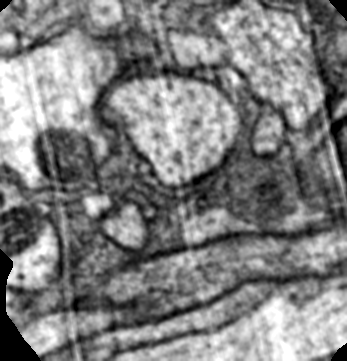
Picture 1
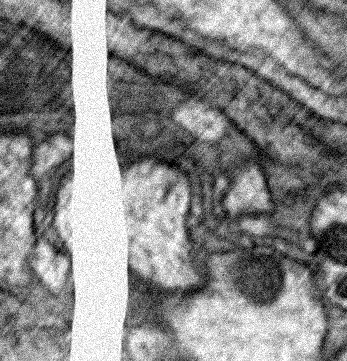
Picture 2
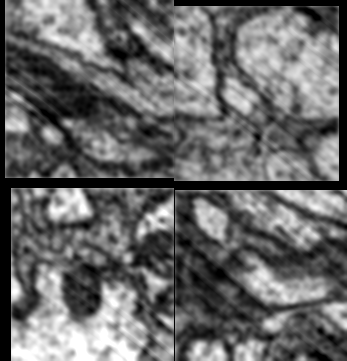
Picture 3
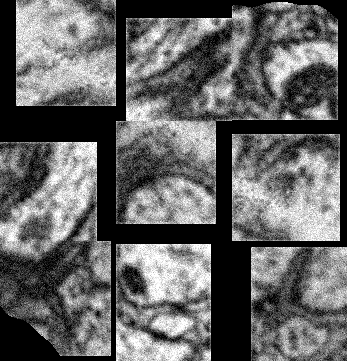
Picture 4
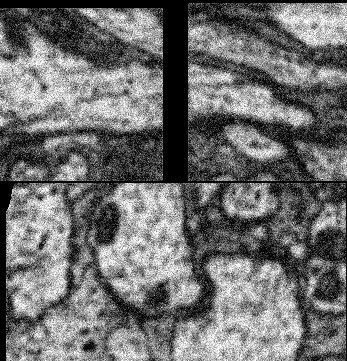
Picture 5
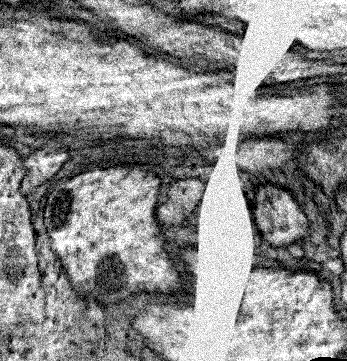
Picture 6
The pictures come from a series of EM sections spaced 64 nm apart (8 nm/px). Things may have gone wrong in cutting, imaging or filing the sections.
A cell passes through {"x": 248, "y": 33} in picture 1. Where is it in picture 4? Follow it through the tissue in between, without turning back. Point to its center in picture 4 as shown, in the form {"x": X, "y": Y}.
{"x": 106, "y": 338}

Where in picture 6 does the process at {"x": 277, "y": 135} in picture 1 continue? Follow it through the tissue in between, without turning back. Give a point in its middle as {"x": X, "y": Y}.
{"x": 43, "y": 166}

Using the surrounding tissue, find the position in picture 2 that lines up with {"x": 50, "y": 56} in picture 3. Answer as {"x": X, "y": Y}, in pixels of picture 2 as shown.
{"x": 246, "y": 63}

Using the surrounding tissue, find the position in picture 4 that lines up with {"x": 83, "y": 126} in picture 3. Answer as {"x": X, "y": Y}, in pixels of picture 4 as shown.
{"x": 185, "y": 104}

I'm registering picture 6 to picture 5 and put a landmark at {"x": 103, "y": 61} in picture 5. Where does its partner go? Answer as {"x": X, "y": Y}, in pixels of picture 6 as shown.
{"x": 97, "y": 49}

